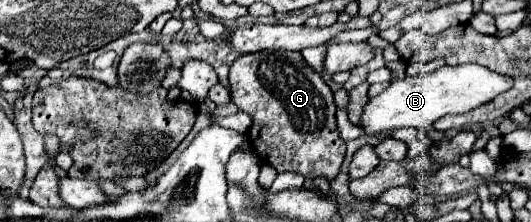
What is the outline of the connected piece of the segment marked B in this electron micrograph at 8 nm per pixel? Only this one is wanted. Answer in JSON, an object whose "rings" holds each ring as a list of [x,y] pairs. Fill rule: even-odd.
{"rings":[[[461,64],[461,66],[441,66],[429,74],[407,76],[405,80],[391,82],[381,94],[369,98],[363,108],[359,128],[367,136],[375,136],[381,132],[395,132],[399,128],[417,128],[419,132],[429,132],[433,122],[445,114],[463,114],[475,106],[481,106],[501,92],[507,92],[513,86],[513,80],[507,76],[499,76],[489,68],[479,64]]]}

